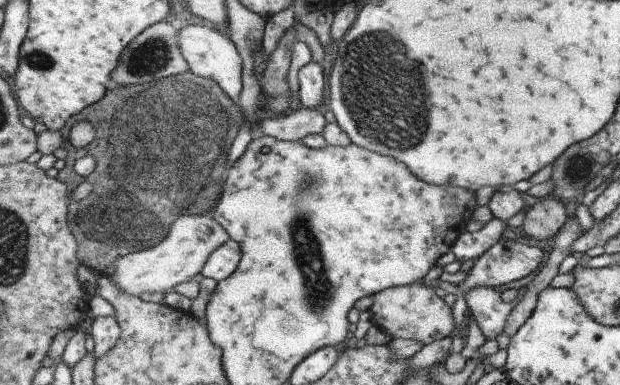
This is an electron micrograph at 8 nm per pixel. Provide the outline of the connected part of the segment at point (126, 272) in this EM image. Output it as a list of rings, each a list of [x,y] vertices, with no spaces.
[[[193,213],[180,216],[172,224],[172,235],[156,245],[145,248],[144,251],[132,252],[132,255],[122,256],[114,264],[112,281],[120,287],[120,291],[128,295],[146,295],[146,293],[172,292],[180,283],[194,279],[202,270],[208,259],[218,251],[224,243],[230,241],[227,228],[217,220],[213,213]]]

